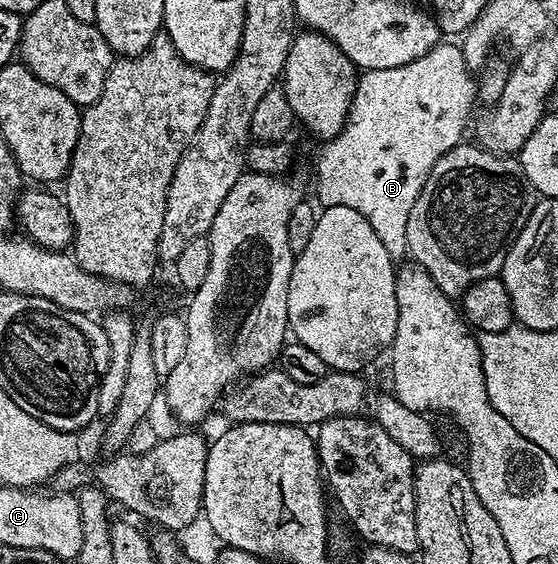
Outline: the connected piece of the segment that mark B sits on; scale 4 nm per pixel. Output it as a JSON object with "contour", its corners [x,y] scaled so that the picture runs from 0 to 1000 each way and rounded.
{"contour":[[[805,71],[783,76],[772,92],[711,121],[658,124],[642,137],[633,183],[608,241],[588,246],[568,280],[568,351],[577,367],[636,369],[672,404],[686,440],[706,461],[729,450],[729,383],[758,340],[758,326],[783,285],[828,250],[833,213],[848,188],[849,133],[833,112],[824,80]]]}

